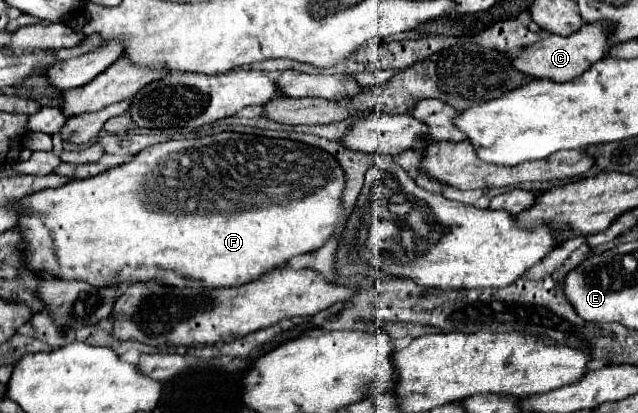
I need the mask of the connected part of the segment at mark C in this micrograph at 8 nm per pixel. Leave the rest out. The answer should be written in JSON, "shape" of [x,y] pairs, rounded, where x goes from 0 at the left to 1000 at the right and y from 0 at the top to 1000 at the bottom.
{"shape":[[[953,53],[912,58],[909,73],[893,82],[893,87],[859,82],[859,92],[850,92],[840,107],[821,111],[803,140],[803,165],[831,184],[831,189],[856,189],[856,194],[865,194],[865,199],[890,199],[890,194],[909,184],[915,169],[922,169],[925,155],[931,155],[931,150],[937,150],[950,136],[950,121],[956,116],[953,82],[956,82]]]}

